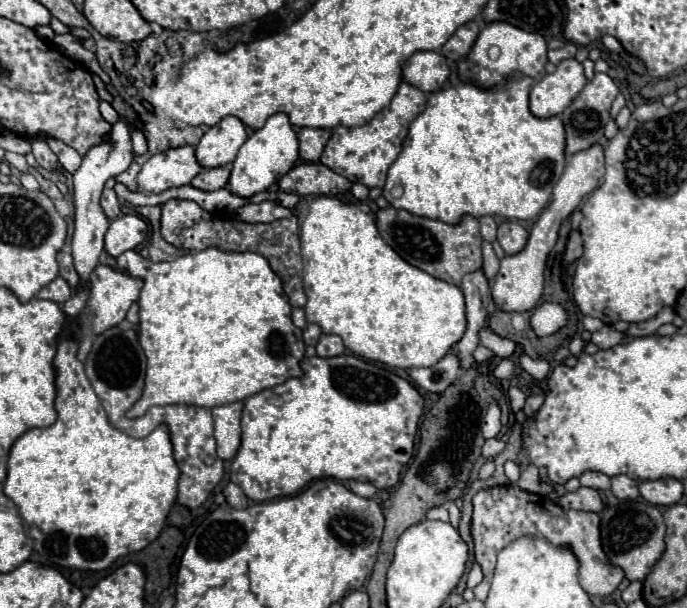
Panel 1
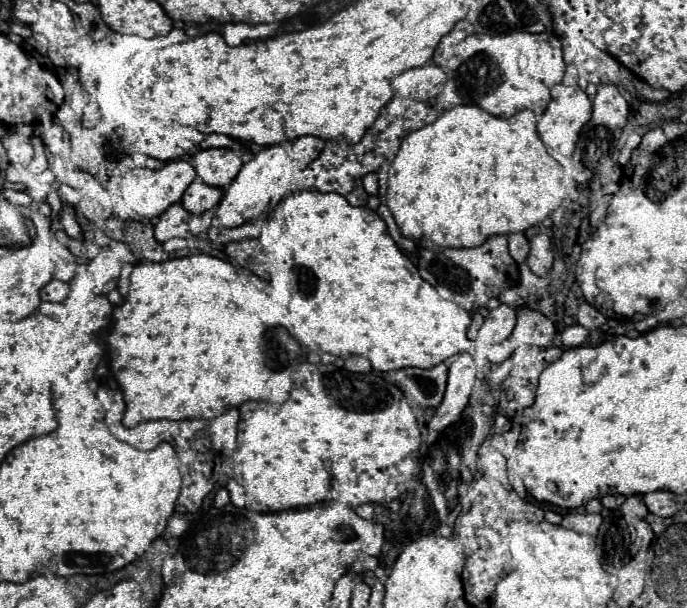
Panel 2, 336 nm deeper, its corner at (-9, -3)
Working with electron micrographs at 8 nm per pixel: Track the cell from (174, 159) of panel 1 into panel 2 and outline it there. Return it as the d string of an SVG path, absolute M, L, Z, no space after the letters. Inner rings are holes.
M135 153L133 155L121 155L123 159L123 179L121 179L121 197L123 197L123 205L127 209L131 209L131 213L137 213L137 219L120 219L134 221L149 221L154 217L160 216L169 205L177 203L185 189L193 183L193 179L197 177L195 167L185 161L185 159L171 159L165 161L163 167L159 169L149 169L144 166L143 154Z

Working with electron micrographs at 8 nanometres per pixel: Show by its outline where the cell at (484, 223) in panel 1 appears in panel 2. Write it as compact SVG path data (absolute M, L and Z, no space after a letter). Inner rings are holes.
M509 233L509 253L517 263L523 263L529 253L529 241L523 237L523 233Z

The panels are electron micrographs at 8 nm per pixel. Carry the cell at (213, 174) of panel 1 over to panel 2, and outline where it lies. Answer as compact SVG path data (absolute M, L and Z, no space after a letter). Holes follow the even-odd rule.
M197 177L189 189L183 195L183 205L191 211L191 213L203 213L209 209L215 209L215 205L221 201L223 197L223 187L215 187L215 185L207 185L201 177Z

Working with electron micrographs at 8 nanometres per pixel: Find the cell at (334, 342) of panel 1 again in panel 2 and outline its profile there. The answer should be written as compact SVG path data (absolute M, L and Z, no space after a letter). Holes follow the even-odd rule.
M349 355L349 357L345 357L343 365L349 371L367 371L371 367L371 363L365 357L361 357L361 355Z

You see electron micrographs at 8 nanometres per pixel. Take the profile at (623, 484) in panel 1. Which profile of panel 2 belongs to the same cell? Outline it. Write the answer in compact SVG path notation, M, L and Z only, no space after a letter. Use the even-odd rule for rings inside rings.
M629 495L623 503L623 513L625 515L635 515L635 517L645 517L649 513L649 509L647 509L641 495Z

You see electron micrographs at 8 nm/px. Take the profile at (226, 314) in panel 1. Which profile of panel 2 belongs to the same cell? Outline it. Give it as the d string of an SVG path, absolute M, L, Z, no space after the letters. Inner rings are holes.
M203 253L135 264L129 297L115 309L113 329L111 335L107 335L110 369L127 395L123 423L135 427L147 419L213 419L249 399L265 399L271 403L287 401L295 387L295 381L287 381L287 373L295 373L307 359L309 347L283 325L283 315L271 301L267 289L269 283L245 267Z

